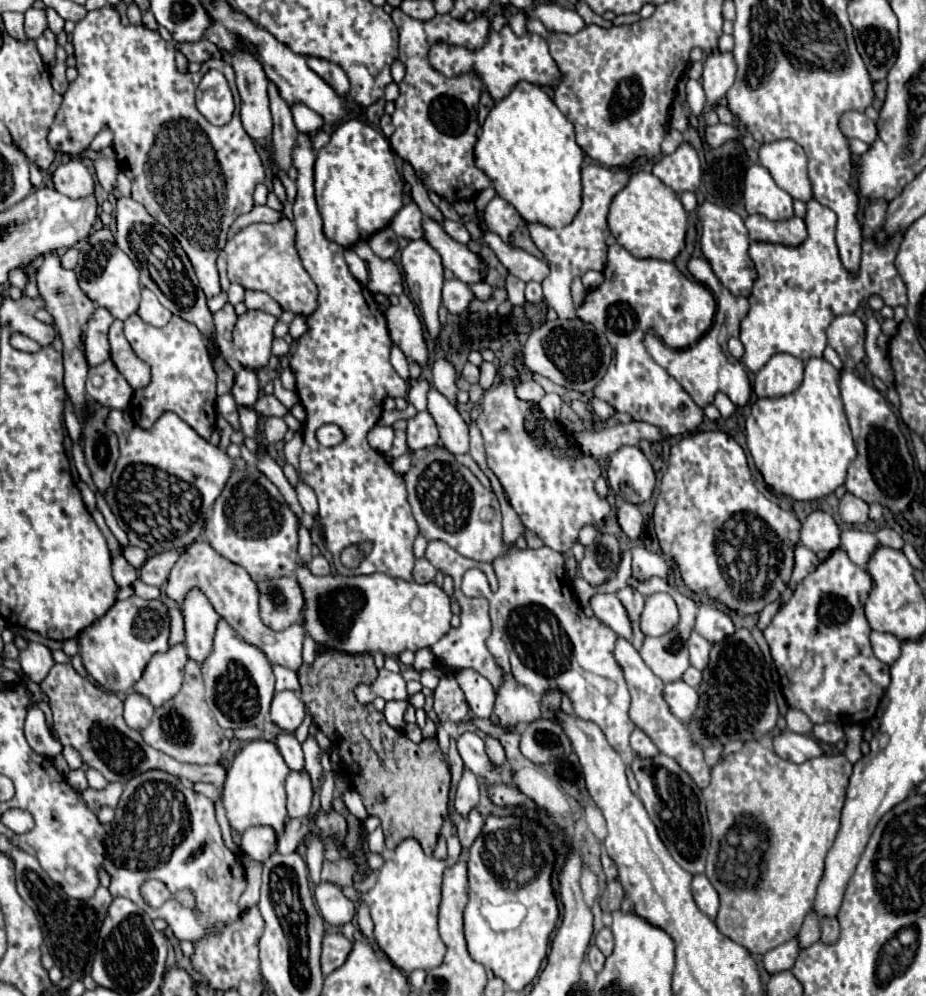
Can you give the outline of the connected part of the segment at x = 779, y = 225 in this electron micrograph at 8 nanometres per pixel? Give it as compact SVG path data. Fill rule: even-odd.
M748 216L746 228L750 232L750 240L756 242L772 242L784 246L798 246L806 240L806 224L802 218L790 218L784 222L772 222L764 216Z

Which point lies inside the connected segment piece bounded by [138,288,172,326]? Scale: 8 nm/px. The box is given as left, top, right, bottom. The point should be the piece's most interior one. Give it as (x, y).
(151, 311)

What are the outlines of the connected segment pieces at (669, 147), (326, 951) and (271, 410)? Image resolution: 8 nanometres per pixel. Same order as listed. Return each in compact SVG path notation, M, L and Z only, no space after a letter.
M670 130L670 134L666 134L666 138L662 142L662 152L672 154L680 144L682 144L682 134L678 134L676 130Z
M340 932L326 934L322 940L322 974L330 974L340 968L352 950L352 940L342 936Z
M262 394L260 398L258 398L258 402L256 402L256 406L254 406L254 410L258 412L258 414L262 414L262 416L286 416L288 414L288 408L276 398L276 396L266 396L266 394Z

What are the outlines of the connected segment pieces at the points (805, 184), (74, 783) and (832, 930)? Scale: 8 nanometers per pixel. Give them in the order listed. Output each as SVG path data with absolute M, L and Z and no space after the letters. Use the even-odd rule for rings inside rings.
M776 140L770 144L762 144L760 164L770 170L774 182L794 200L808 202L814 198L812 182L806 170L808 158L802 146L794 140Z
M78 768L78 770L70 770L68 776L66 776L66 780L68 780L68 784L70 784L74 790L78 790L78 792L84 792L84 790L88 788L86 774L84 774L82 768Z
M822 918L820 930L822 930L820 940L824 944L834 944L838 940L838 936L840 936L840 926L838 926L838 920L836 918Z

